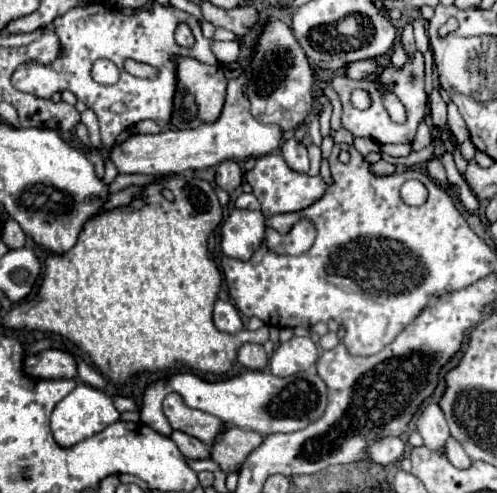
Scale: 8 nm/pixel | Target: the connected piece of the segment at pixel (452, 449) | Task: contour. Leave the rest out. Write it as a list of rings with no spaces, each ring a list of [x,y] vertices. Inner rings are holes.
[[[450,438],[450,440],[446,442],[446,456],[448,456],[448,460],[450,460],[456,468],[460,468],[460,470],[470,468],[470,464],[472,464],[472,460],[470,460],[468,454],[464,452],[464,448],[462,448],[460,444],[456,444],[454,438]]]

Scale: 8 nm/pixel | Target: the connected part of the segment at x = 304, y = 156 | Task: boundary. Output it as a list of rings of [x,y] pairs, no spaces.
[[[288,138],[282,148],[280,148],[282,158],[286,160],[286,164],[294,170],[294,172],[308,172],[308,152],[306,146],[296,142],[294,138]]]

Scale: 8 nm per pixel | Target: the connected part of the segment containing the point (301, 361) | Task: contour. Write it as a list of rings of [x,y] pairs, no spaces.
[[[294,336],[280,344],[270,358],[270,372],[274,376],[292,376],[300,370],[306,372],[316,364],[316,344],[310,338]]]

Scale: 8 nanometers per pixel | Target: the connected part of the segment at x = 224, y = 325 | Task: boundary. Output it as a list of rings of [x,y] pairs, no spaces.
[[[218,300],[214,306],[214,324],[220,332],[228,332],[228,334],[240,332],[244,328],[236,306],[230,302],[222,302],[222,300]]]

